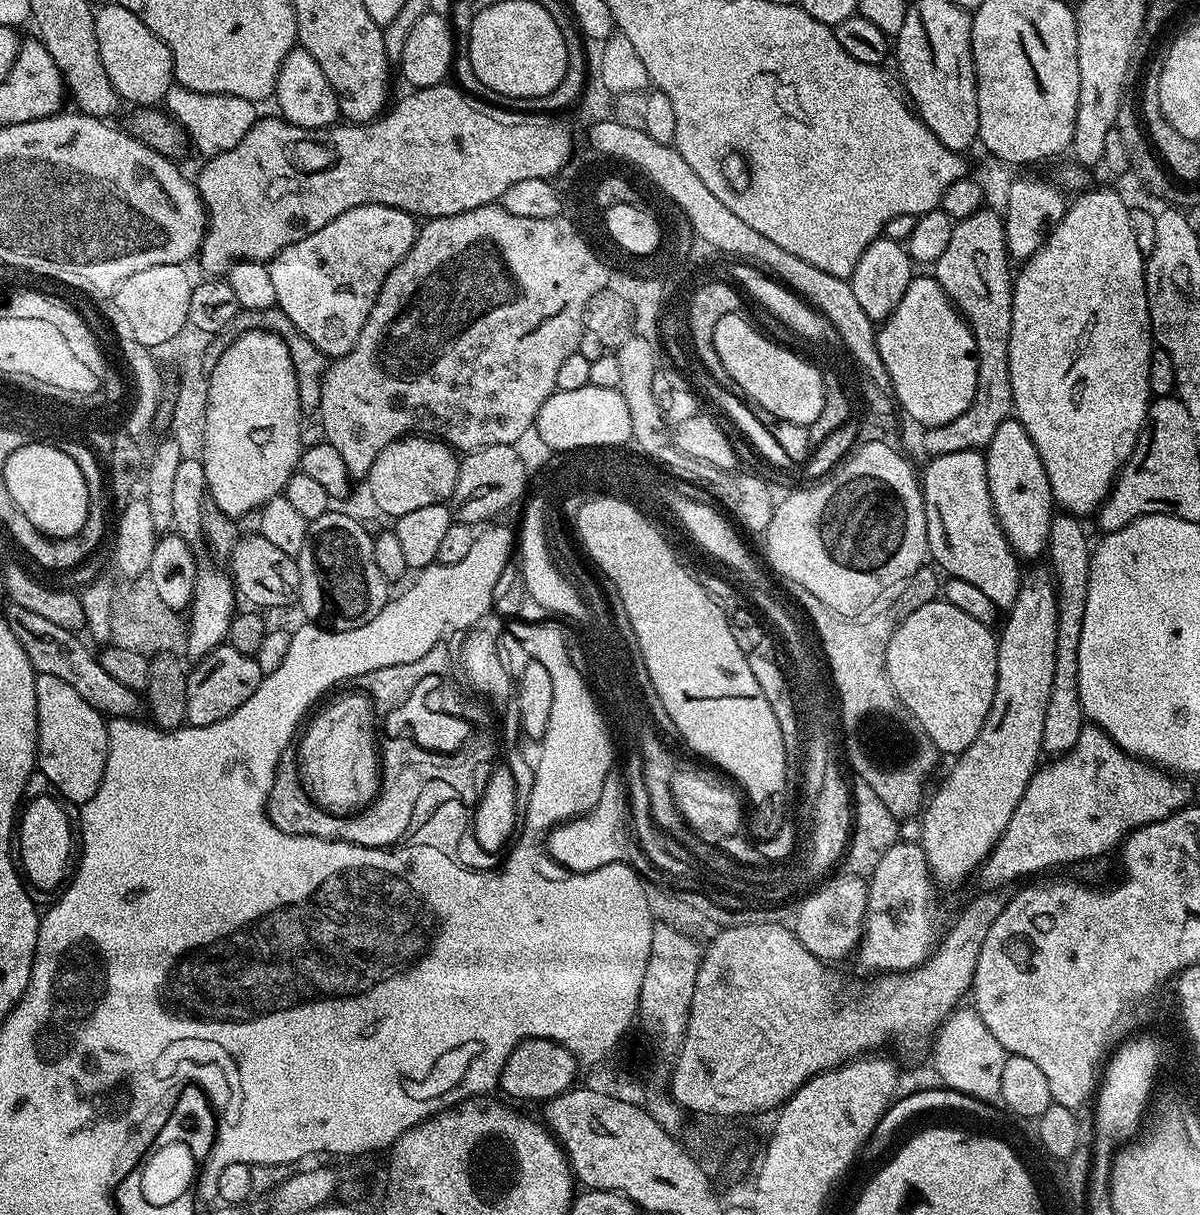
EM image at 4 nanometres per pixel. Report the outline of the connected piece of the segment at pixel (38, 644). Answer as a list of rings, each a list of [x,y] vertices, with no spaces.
[[[9,603],[5,612],[2,612],[2,619],[8,623],[10,630],[14,630],[14,638],[18,638],[18,643],[22,650],[26,650],[26,658],[30,658],[32,668],[37,674],[54,674],[54,678],[62,678],[62,682],[68,683],[81,698],[86,698],[94,710],[108,718],[118,716],[135,717],[136,707],[141,707],[141,697],[122,682],[115,678],[110,678],[106,670],[102,670],[97,653],[91,652],[77,633],[70,629],[62,629],[56,626],[49,619],[42,618],[33,611],[26,610],[23,606]]]

